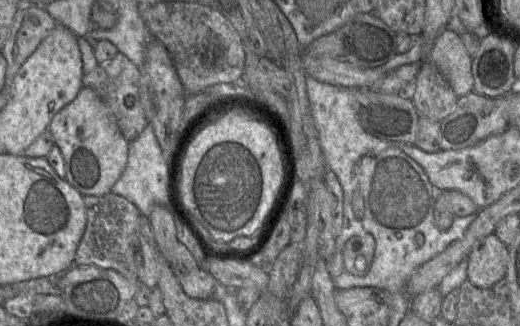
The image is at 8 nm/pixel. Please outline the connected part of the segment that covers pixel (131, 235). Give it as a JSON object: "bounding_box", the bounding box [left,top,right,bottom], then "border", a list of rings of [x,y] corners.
{"bounding_box":[74,192,141,280],"border":[[[109,192],[99,196],[83,196],[86,228],[74,257],[74,265],[95,265],[113,269],[128,280],[138,280],[135,263],[137,232],[141,213],[126,198]]]}

